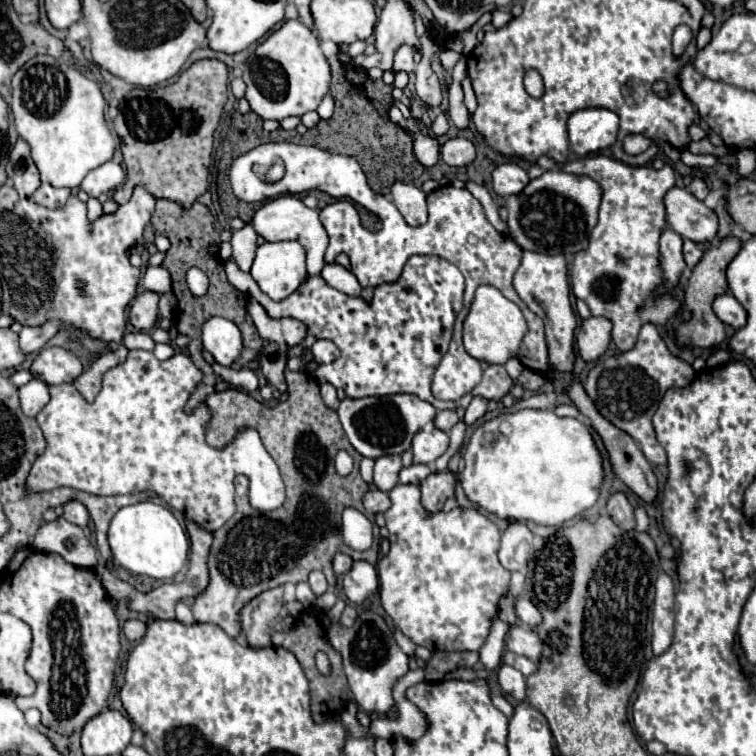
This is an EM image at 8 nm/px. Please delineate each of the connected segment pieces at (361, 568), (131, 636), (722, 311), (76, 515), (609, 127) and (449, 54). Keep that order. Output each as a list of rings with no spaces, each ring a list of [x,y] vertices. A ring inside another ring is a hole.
[[[353,562],[353,568],[343,576],[343,590],[351,602],[363,602],[379,588],[375,566],[367,562]]]
[[[129,620],[129,622],[123,624],[123,634],[125,634],[125,638],[129,642],[135,642],[135,640],[139,640],[145,634],[145,628],[147,628],[145,622],[141,622],[141,620]]]
[[[733,294],[717,296],[713,302],[713,310],[719,320],[723,320],[723,324],[729,324],[733,328],[743,328],[747,322],[747,312]]]
[[[71,500],[71,502],[63,504],[63,510],[65,510],[63,512],[63,518],[69,520],[71,524],[77,524],[81,528],[85,528],[89,524],[89,512],[87,512],[87,508],[81,502]]]
[[[585,108],[571,114],[567,128],[573,152],[585,156],[605,150],[617,140],[619,116],[605,108]]]
[[[440,49],[439,50],[439,58],[443,67],[447,70],[451,70],[454,65],[458,62],[461,58],[462,53],[457,53],[453,50],[449,49]]]

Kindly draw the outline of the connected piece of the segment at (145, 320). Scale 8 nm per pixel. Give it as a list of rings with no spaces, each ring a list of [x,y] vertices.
[[[143,292],[133,300],[131,310],[129,310],[129,322],[135,330],[147,332],[155,326],[157,316],[159,316],[157,302],[159,302],[159,294],[155,292]]]

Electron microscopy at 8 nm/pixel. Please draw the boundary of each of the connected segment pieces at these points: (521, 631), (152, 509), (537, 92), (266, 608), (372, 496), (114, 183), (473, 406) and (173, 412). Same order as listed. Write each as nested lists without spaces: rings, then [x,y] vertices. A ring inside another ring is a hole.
[[[511,626],[507,632],[507,650],[527,656],[535,664],[539,664],[541,658],[541,640],[535,630],[523,628],[523,626]]]
[[[153,500],[121,508],[109,526],[109,546],[113,562],[131,572],[157,580],[173,578],[185,564],[189,554],[189,538],[173,512]]]
[[[528,70],[524,76],[523,83],[527,93],[532,97],[539,98],[543,95],[543,81],[540,74],[536,70]]]
[[[283,586],[265,590],[241,610],[241,626],[253,648],[271,646],[271,622],[283,610]]]
[[[371,488],[363,496],[363,506],[365,506],[365,512],[377,514],[377,512],[385,512],[391,506],[391,500],[389,500],[389,496],[385,492],[381,492],[377,488]]]
[[[109,160],[109,162],[101,164],[99,168],[91,170],[91,172],[85,176],[85,180],[83,180],[83,184],[81,184],[81,190],[85,190],[85,192],[87,192],[89,196],[93,196],[93,198],[99,198],[103,192],[115,190],[123,180],[125,180],[123,168],[121,168],[117,162]]]
[[[475,396],[475,398],[471,400],[471,404],[467,406],[463,420],[465,420],[465,424],[473,424],[473,422],[479,420],[485,412],[487,412],[487,400],[483,400],[481,396]]]
[[[134,349],[130,350],[127,356],[127,362],[125,364],[119,364],[115,368],[111,368],[105,376],[102,378],[101,392],[97,394],[95,402],[93,404],[87,404],[79,392],[75,390],[73,384],[59,384],[59,386],[51,386],[49,388],[49,394],[51,394],[51,400],[47,402],[47,406],[37,414],[37,424],[41,426],[43,434],[45,434],[45,440],[47,440],[47,448],[45,452],[35,460],[33,464],[33,470],[27,478],[27,488],[33,490],[33,492],[43,492],[43,490],[53,490],[53,488],[59,488],[59,486],[69,486],[69,488],[75,488],[75,490],[83,490],[83,492],[89,492],[89,494],[97,494],[97,496],[113,496],[113,494],[131,494],[131,492],[141,492],[141,490],[153,490],[157,492],[159,498],[163,498],[171,508],[175,508],[177,512],[181,512],[185,518],[189,520],[195,520],[201,528],[213,532],[217,528],[221,528],[231,516],[233,516],[233,510],[235,510],[235,500],[233,500],[233,492],[235,492],[235,484],[233,484],[233,478],[237,474],[243,474],[243,462],[248,463],[248,469],[252,469],[252,476],[260,476],[259,473],[266,470],[266,478],[249,478],[249,502],[253,508],[257,508],[259,512],[268,512],[271,510],[271,478],[269,478],[269,466],[249,466],[251,462],[275,462],[269,453],[265,450],[263,443],[259,440],[259,434],[251,428],[245,428],[239,436],[235,438],[235,442],[223,450],[215,450],[211,448],[207,442],[205,442],[205,430],[207,430],[207,424],[211,417],[211,413],[205,403],[202,403],[191,414],[187,414],[184,411],[187,398],[189,394],[195,390],[197,382],[203,378],[203,374],[199,372],[199,368],[195,368],[195,364],[191,362],[191,358],[183,352],[177,352],[173,358],[161,362],[155,358],[153,352],[147,352],[147,350]],[[131,386],[137,388],[137,394],[131,394]]]

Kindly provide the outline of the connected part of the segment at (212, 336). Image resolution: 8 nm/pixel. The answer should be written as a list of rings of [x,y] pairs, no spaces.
[[[211,318],[203,324],[203,348],[211,352],[221,366],[231,366],[243,350],[241,332],[227,318]]]

